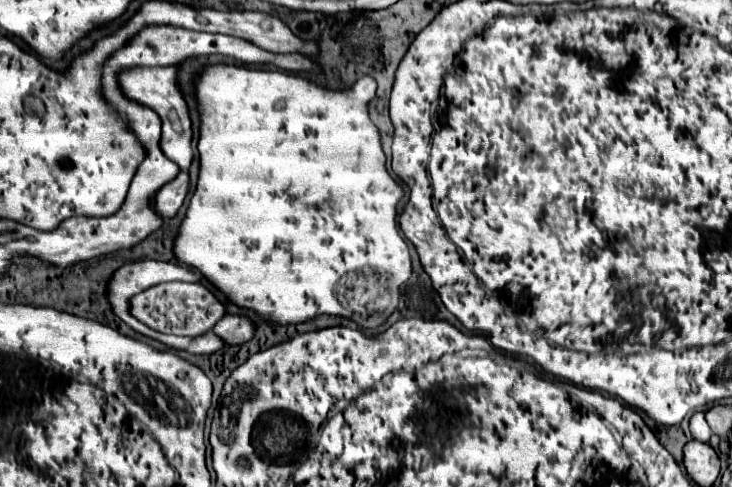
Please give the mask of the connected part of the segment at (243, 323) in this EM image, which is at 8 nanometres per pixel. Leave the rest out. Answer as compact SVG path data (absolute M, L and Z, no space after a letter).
M224 315L212 327L212 333L218 335L226 345L242 345L254 337L254 325L248 317Z

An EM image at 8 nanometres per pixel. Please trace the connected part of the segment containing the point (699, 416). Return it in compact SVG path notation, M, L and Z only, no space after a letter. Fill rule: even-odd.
M696 411L690 419L690 433L692 433L692 439L700 441L700 443L708 443L712 431L704 419L704 413L702 411Z

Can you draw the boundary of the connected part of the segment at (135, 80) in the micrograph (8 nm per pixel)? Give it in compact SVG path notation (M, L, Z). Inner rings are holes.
M132 67L132 69L124 69L118 73L118 87L120 91L152 109L154 113L158 113L160 121L162 121L162 137L160 137L160 149L162 153L174 161L182 171L188 171L190 163L192 163L192 123L188 117L188 109L184 103L184 97L178 89L176 83L176 69L174 67Z

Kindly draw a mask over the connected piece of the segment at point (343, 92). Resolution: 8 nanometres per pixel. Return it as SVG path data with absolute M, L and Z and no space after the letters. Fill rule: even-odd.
M204 65L194 79L194 99L200 119L200 177L190 199L188 211L180 223L178 235L174 239L174 257L198 269L216 289L220 289L226 299L242 309L254 311L270 325L298 325L316 319L318 315L336 315L352 319L364 331L378 329L396 311L400 301L400 285L404 285L412 275L412 261L408 245L396 229L396 207L404 197L404 189L386 171L386 155L380 143L378 127L370 121L368 103L376 95L376 81L372 77L358 79L350 89L328 89L316 85L300 75L268 71L268 69L248 69L238 65Z

